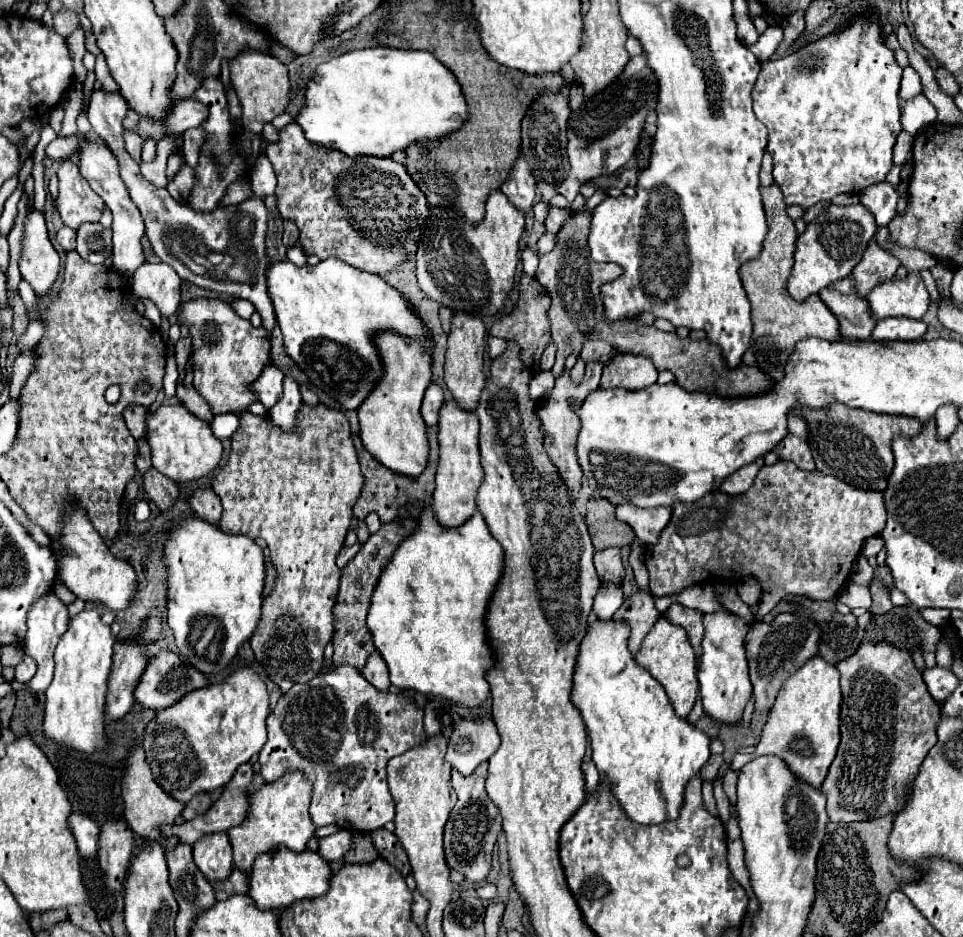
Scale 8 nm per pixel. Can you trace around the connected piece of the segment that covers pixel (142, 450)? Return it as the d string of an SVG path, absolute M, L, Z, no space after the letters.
M142 438L142 440L138 440L136 468L140 470L140 474L144 474L144 472L146 472L150 466L152 466L152 462L150 462L150 448L148 448L148 442Z

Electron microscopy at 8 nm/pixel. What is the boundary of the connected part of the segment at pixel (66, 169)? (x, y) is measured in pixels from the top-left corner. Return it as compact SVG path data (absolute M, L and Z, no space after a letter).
M68 158L58 168L56 208L66 226L78 228L82 222L98 222L104 202L80 176L78 166Z

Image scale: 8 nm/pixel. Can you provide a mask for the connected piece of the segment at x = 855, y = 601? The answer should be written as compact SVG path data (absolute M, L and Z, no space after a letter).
M848 582L846 586L842 586L842 590L836 596L840 602L844 602L850 608L862 606L862 608L870 608L872 604L872 592L870 586L858 586L854 582Z

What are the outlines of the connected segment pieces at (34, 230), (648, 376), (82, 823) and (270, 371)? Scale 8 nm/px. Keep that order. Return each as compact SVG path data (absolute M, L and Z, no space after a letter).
M32 208L24 220L22 254L18 260L20 274L36 294L46 294L60 270L60 256L48 240L44 214Z
M616 354L612 362L604 368L600 388L624 388L634 392L652 386L656 380L658 370L650 358L634 354Z
M70 812L68 826L76 838L80 854L90 860L96 856L96 838L98 838L98 824L84 812Z
M266 364L262 374L250 384L256 398L270 410L282 398L282 370L274 364Z

